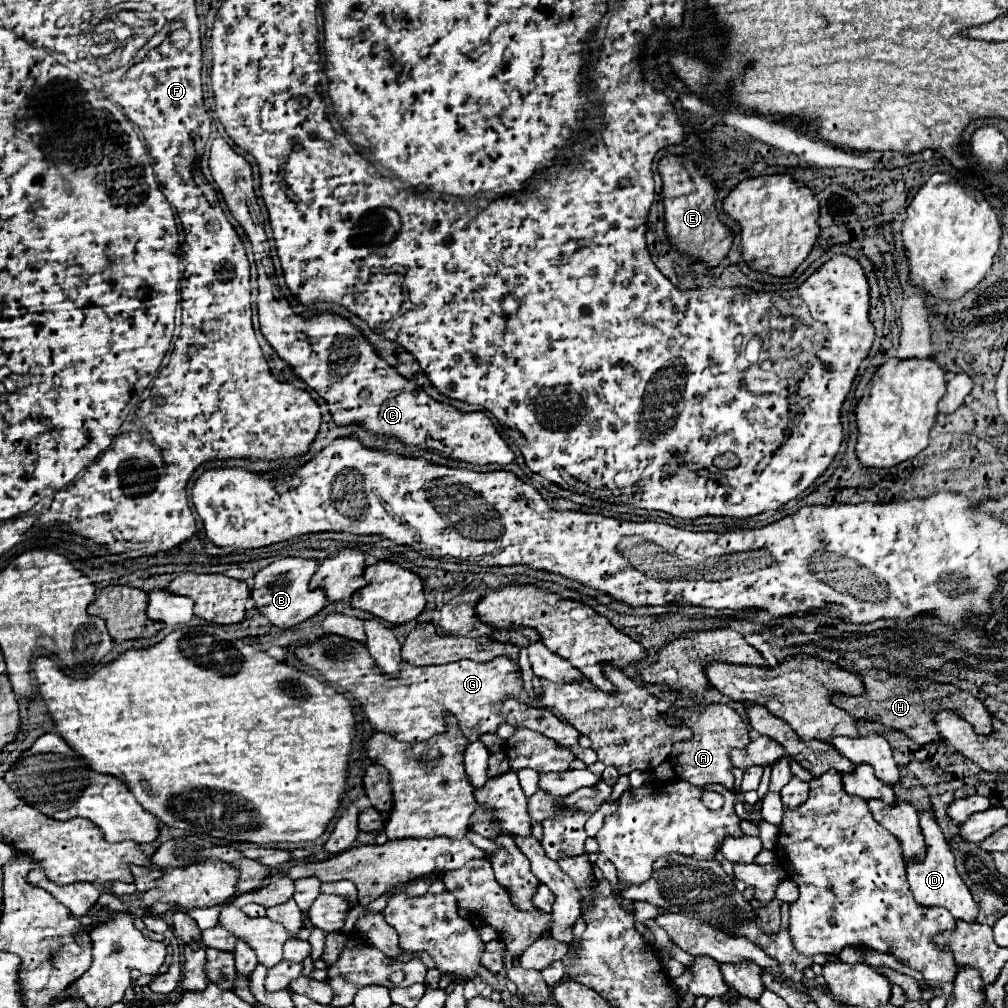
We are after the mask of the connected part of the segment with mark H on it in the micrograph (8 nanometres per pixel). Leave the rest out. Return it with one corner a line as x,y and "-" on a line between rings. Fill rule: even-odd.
868,671
862,673
862,681
866,685
866,691
858,697
852,695
836,695
832,697
834,705
840,709
846,709
848,715
864,721
878,721
886,725
888,729
902,731
908,739
916,741
918,745
928,745
942,741
938,727
934,723
936,713
940,711
954,711
958,713
964,721
968,721
976,733
980,735
990,735
992,729
992,717
982,705
980,699
974,695
960,691
954,685
942,685
932,679
910,679
910,677
898,677
890,675
886,671

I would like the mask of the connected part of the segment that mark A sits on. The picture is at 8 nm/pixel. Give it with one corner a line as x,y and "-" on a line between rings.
708,705
708,707
690,707
690,709
682,707
676,711
690,713
690,719
694,719
694,725
692,725
694,737
690,741
676,743
670,753
670,761
674,765
676,775
696,787
720,783
726,789
734,791
734,773
732,773
732,763
728,755
734,747
744,749
750,743
748,727
742,721
742,717
728,705

